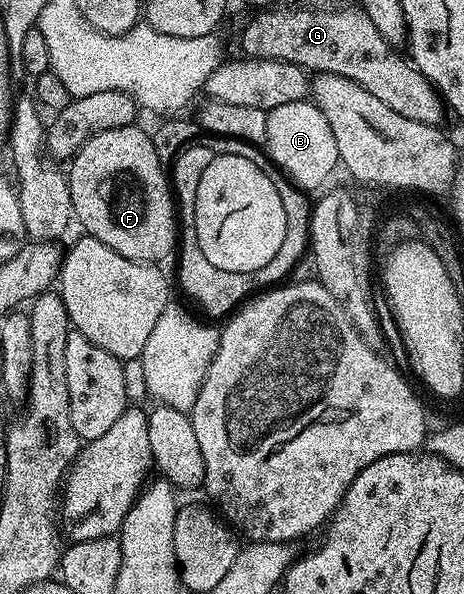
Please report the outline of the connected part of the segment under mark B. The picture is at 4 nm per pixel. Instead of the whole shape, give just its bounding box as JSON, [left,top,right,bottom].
[265,100,339,191]

